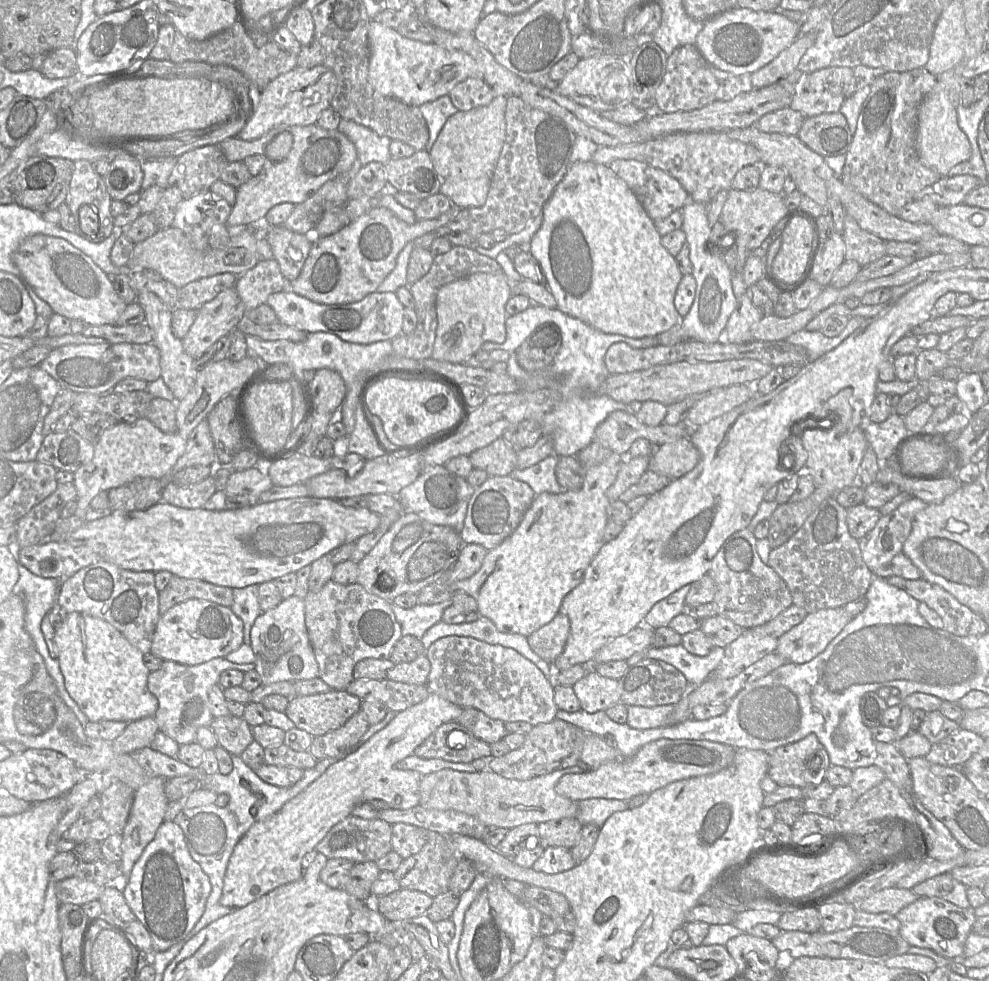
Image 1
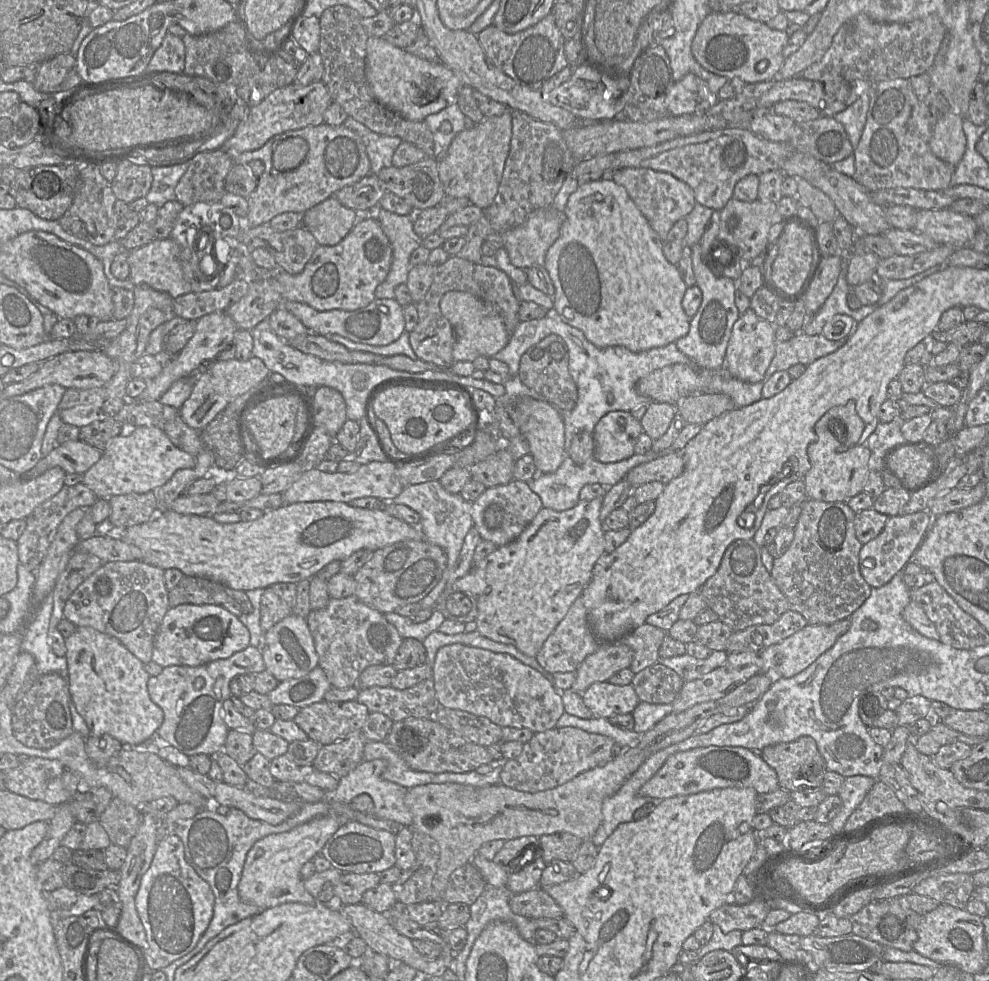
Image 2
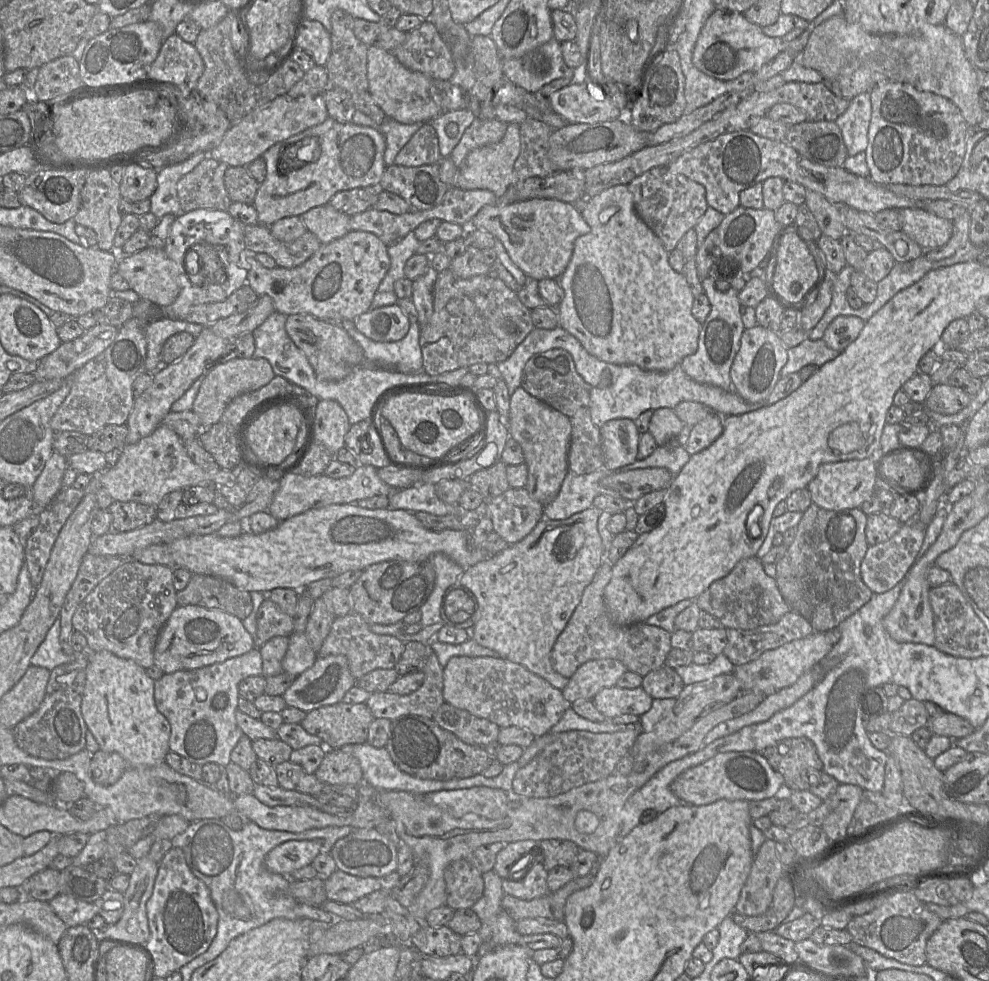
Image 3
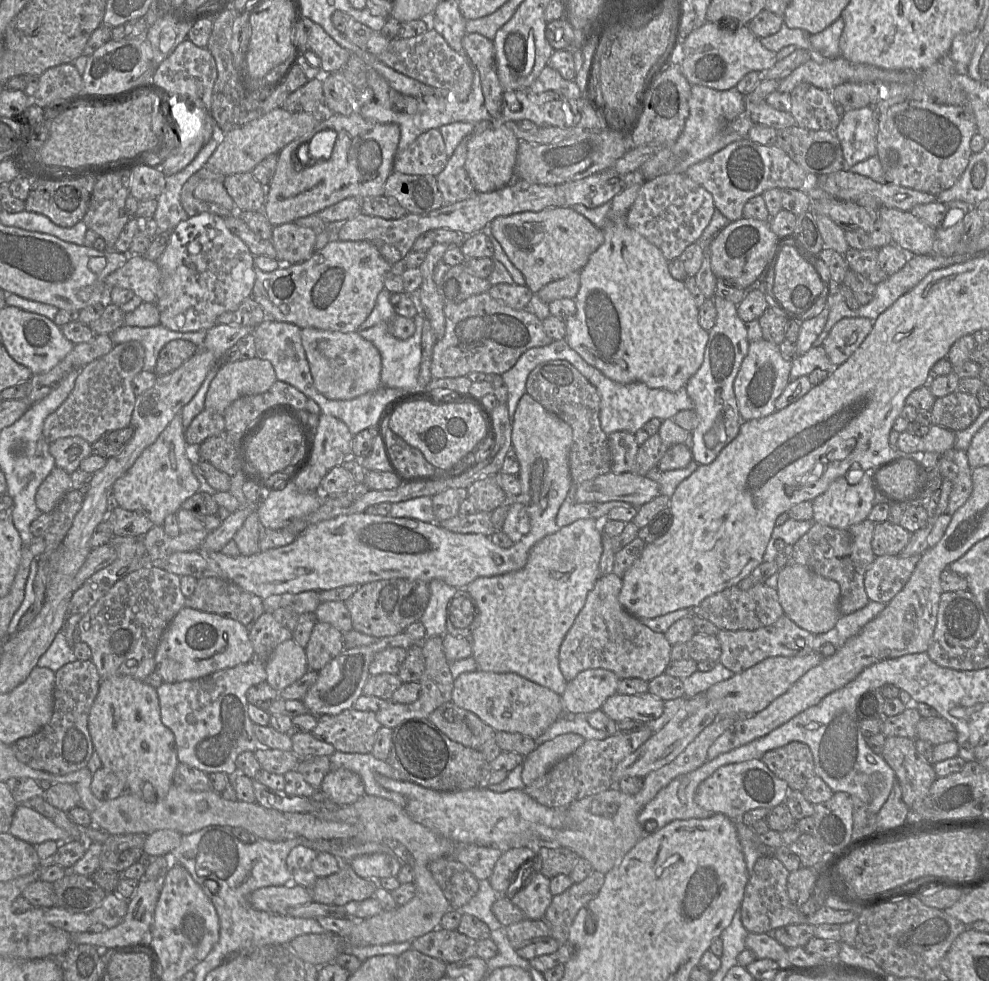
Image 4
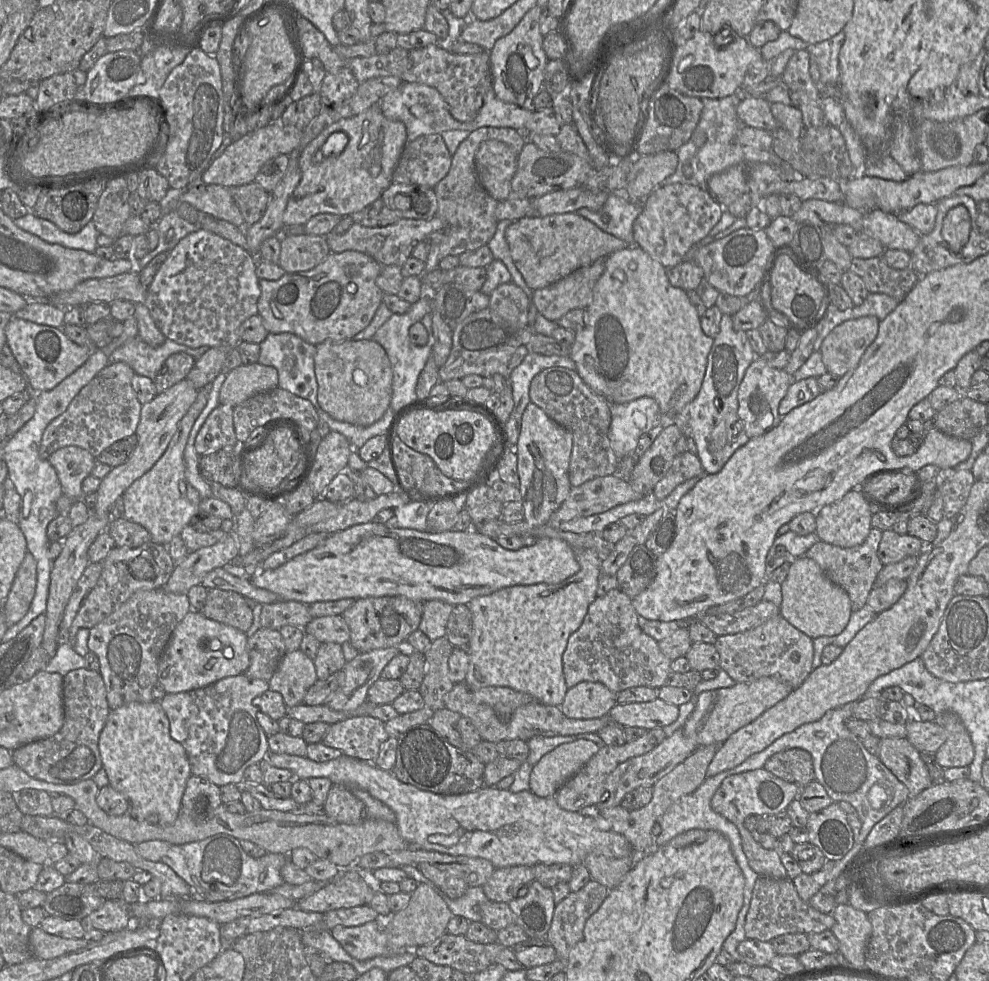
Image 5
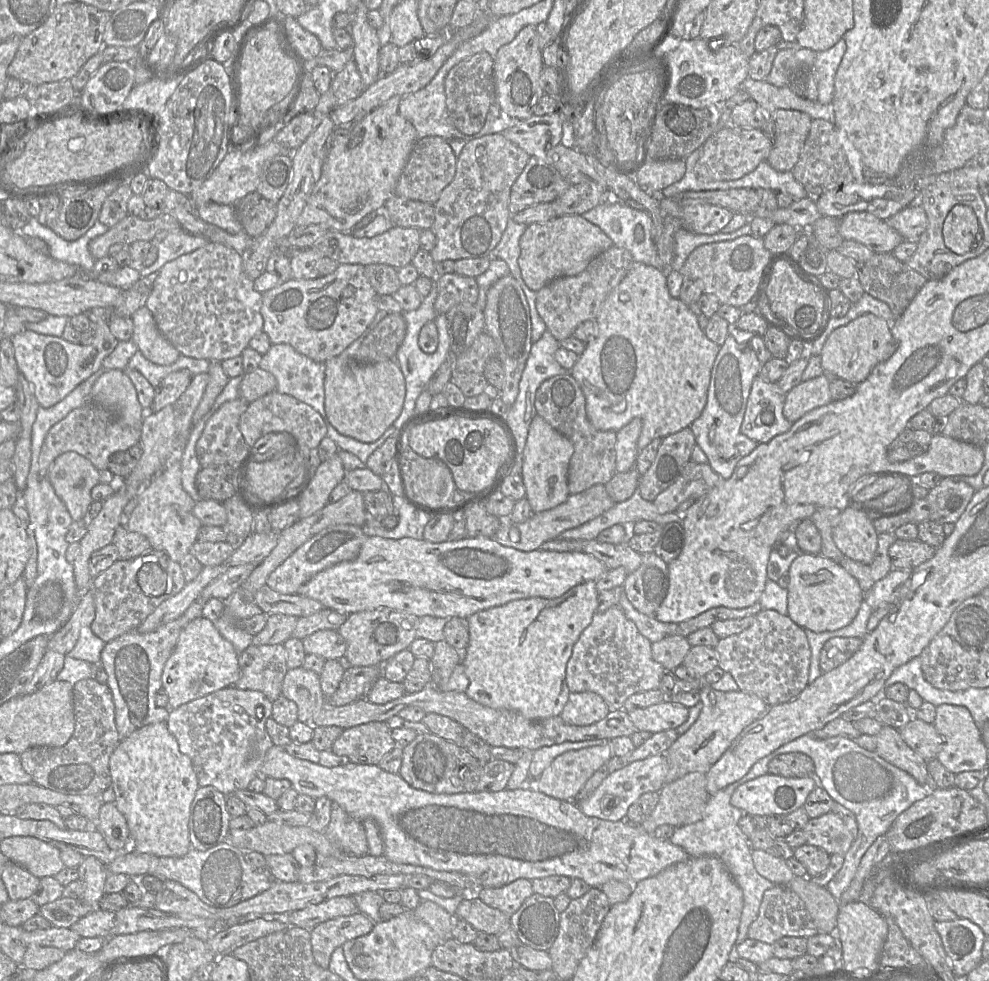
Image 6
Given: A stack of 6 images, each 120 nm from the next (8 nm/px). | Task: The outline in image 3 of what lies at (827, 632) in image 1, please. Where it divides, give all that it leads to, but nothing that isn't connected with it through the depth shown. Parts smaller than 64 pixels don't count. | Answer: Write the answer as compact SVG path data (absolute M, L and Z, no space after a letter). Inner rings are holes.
M814 631L807 637L765 651L757 659L737 666L734 675L740 683L741 691L761 691L767 696L793 685L813 665L823 659L832 647L825 633Z

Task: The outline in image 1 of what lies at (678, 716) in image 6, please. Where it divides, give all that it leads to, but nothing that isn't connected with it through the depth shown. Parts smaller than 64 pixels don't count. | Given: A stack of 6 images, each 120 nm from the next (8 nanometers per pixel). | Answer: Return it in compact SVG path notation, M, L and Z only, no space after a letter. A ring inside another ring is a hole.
M589 670L573 686L581 709L588 713L606 711L621 703L618 680L603 677Z

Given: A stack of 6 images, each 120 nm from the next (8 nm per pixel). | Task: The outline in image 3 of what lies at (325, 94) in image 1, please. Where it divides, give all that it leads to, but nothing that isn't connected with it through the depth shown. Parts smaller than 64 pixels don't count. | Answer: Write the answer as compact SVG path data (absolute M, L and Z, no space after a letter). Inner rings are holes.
M287 94L276 97L260 106L237 123L233 123L218 145L209 151L209 157L228 166L244 166L257 158L274 144L324 122L328 117L322 94L291 98Z

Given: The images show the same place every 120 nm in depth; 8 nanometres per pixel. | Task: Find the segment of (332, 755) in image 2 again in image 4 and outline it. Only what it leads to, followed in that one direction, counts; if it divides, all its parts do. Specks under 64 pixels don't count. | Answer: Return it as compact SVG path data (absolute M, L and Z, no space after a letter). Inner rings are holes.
M333 768L324 777L320 790L339 806L352 804L365 794L361 777L345 768Z

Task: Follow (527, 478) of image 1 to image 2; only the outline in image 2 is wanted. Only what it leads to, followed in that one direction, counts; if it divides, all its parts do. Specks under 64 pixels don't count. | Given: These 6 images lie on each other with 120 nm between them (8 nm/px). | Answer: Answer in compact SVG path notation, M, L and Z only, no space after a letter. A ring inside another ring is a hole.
M649 451L642 454L634 454L632 457L613 463L603 463L595 457L590 459L584 464L576 464L569 455L567 455L562 462L561 466L553 473L538 473L533 478L527 481L528 486L534 491L541 499L543 507L550 508L555 511L565 511L573 508L580 501L580 491L587 484L601 484L607 488L618 483L622 480L628 471L650 462L657 458L659 455L666 452L653 452Z

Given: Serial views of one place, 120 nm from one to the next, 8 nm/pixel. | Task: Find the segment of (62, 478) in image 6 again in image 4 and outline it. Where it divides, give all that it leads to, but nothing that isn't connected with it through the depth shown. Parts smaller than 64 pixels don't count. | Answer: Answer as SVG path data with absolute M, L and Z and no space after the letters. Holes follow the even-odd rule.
M77 436L57 439L50 444L49 451L55 459L55 465L69 475L92 454L91 444Z

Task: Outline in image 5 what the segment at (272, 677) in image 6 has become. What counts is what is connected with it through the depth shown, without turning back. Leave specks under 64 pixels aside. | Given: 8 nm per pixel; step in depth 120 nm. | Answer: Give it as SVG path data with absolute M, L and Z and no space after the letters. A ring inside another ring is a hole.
M260 627L247 639L250 664L244 674L251 679L269 682L286 653L282 634L278 630Z

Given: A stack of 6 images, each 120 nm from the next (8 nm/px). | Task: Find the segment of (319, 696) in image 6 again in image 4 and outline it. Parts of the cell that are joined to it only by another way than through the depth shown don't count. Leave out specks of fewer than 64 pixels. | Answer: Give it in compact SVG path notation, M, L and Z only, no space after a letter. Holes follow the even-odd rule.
M293 638L286 640L272 652L265 668L266 682L280 693L309 670L305 649Z

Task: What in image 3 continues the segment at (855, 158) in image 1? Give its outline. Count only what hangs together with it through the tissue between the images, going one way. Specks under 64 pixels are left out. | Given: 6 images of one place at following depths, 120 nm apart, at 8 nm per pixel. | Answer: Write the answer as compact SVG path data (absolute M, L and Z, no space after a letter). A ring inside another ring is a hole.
M881 81L871 92L872 118L865 150L869 179L878 185L906 184L944 186L958 173L966 152L969 125L949 99L922 91L911 84Z

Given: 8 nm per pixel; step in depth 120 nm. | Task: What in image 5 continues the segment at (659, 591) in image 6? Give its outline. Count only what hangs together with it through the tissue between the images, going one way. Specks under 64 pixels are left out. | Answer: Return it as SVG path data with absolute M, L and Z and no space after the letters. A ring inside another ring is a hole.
M636 544L616 574L618 588L633 599L651 584L656 571L657 557L645 545Z

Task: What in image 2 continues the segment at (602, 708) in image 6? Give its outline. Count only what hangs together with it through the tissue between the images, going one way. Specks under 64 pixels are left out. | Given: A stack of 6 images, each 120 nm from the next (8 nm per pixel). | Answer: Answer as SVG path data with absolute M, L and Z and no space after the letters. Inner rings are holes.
M604 643L578 666L570 690L583 693L595 682L607 682L611 676L631 665L633 650L622 643Z

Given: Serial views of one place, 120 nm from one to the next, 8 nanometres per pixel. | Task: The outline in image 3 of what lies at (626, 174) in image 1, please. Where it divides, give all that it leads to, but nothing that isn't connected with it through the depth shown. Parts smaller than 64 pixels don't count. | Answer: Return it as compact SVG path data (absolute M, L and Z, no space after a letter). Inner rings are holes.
M667 167L652 168L633 179L627 187L633 195L637 215L661 240L668 252L676 249L680 239L695 228L708 208L705 187L671 172Z

